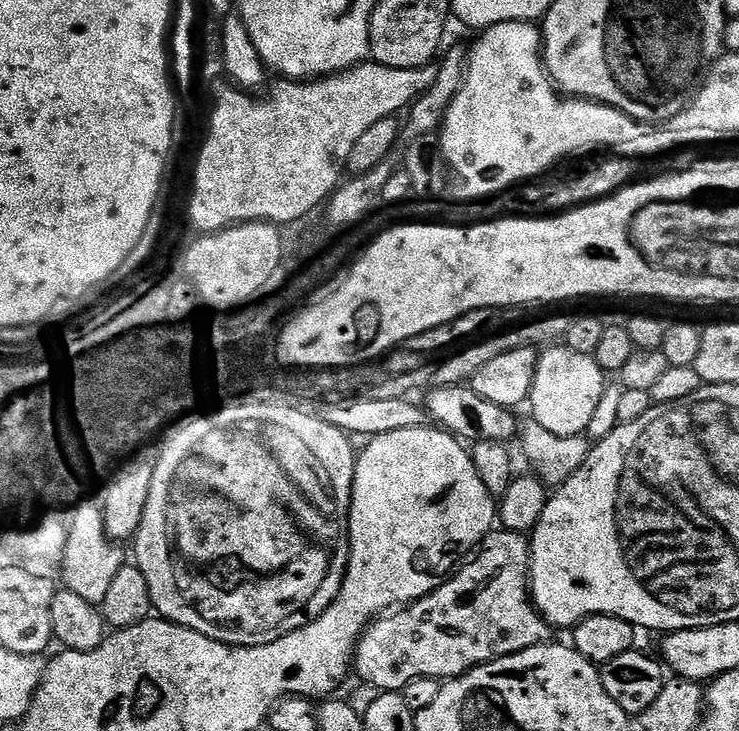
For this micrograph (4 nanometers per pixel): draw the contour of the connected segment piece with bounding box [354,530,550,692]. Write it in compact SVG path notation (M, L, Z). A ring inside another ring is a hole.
M489 532L471 557L473 560L464 569L461 567L429 596L391 614L385 614L365 628L363 636L356 642L355 675L357 672L363 683L372 684L381 692L400 692L410 681L417 680L420 676L429 676L441 682L451 680L481 664L489 664L491 660L501 660L504 656L545 643L549 639L550 625L536 611L536 606L530 599L529 543L529 537L519 532Z

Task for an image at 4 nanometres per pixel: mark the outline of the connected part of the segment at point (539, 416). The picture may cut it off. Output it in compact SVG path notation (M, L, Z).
M567 346L545 347L536 361L536 373L530 397L531 419L546 426L550 434L584 436L590 426L590 417L594 415L594 409L598 407L605 387L606 374L598 366L595 356L578 354Z

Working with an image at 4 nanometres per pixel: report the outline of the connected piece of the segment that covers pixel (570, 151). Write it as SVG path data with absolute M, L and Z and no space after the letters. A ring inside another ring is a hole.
M527 20L518 22L502 22L492 28L483 29L473 46L472 52L466 56L466 71L464 82L460 85L460 92L454 98L454 102L449 106L448 112L444 115L444 122L438 129L438 139L440 151L444 154L444 162L447 171L450 173L450 196L457 200L484 200L496 195L497 192L505 192L510 187L523 185L524 180L531 176L536 176L539 172L544 172L547 168L555 166L559 160L564 160L567 156L576 156L579 152L592 152L595 148L620 148L623 144L632 144L640 135L646 131L645 125L639 120L630 118L622 110L612 108L609 104L597 104L594 100L582 100L579 98L562 98L555 84L548 77L548 69L544 67L544 37L541 29L535 23Z

